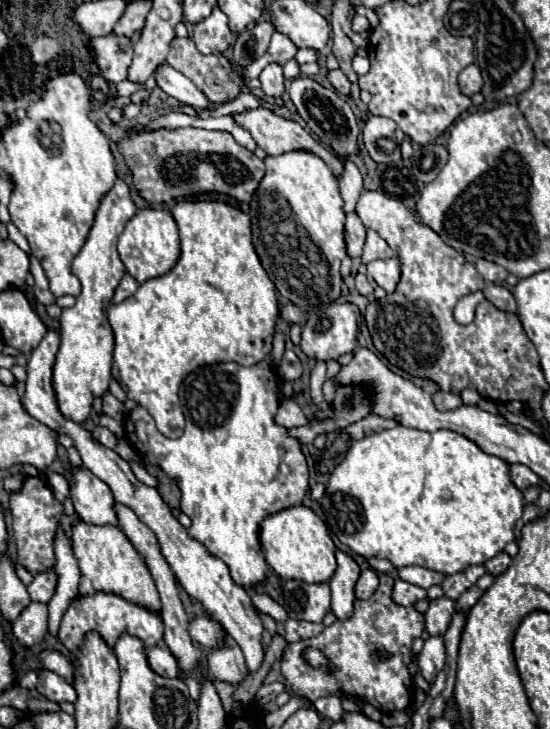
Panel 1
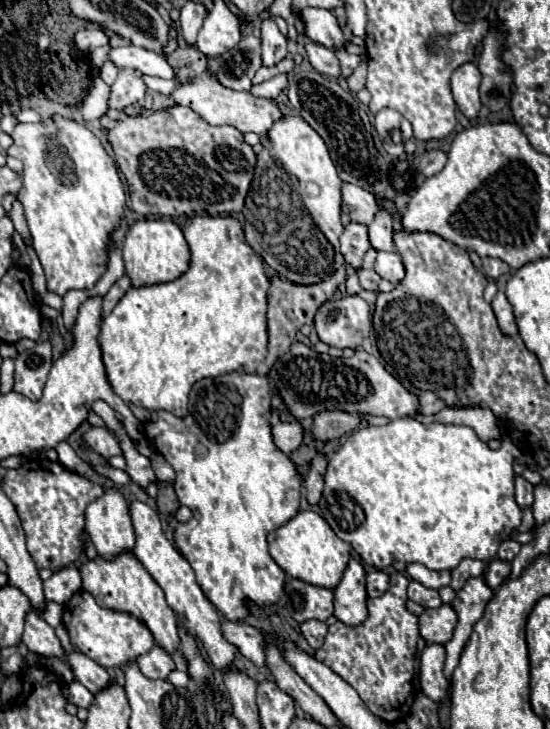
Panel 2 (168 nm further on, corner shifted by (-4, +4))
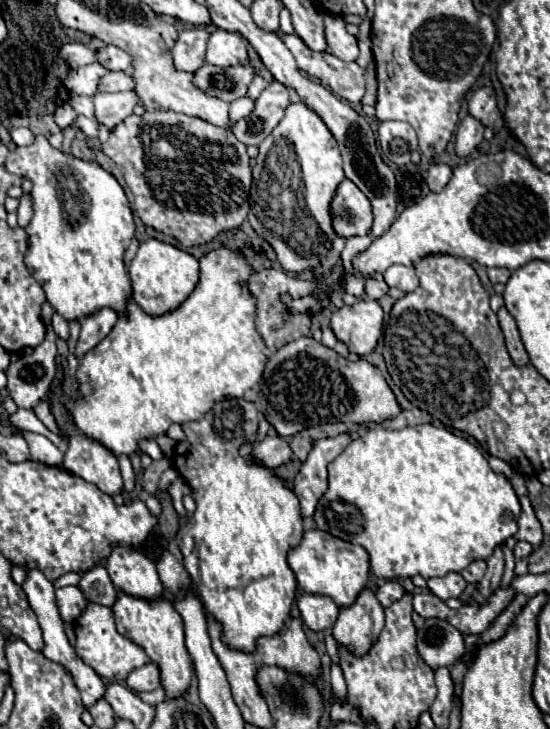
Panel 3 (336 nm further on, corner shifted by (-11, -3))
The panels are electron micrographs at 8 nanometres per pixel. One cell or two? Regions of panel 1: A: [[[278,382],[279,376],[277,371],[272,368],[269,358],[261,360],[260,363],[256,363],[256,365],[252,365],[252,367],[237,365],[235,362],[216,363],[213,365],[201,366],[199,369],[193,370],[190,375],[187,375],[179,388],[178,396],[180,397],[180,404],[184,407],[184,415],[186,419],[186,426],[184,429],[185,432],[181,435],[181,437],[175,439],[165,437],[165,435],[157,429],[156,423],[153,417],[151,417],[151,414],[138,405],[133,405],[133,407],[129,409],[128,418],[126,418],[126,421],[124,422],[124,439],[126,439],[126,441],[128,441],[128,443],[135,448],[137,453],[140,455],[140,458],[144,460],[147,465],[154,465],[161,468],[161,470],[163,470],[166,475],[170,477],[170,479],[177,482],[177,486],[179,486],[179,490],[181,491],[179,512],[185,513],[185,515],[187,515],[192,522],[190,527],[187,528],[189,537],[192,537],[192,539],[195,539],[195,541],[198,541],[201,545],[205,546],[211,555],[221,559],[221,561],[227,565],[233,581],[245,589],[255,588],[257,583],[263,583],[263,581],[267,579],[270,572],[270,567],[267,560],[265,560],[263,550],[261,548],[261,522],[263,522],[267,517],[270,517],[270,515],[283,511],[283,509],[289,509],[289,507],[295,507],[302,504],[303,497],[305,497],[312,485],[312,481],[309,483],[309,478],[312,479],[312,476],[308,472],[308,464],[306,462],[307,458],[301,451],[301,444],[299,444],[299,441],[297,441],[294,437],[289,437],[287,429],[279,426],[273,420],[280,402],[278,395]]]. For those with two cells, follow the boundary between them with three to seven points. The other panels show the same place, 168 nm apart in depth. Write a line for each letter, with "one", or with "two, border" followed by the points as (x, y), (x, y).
A: one

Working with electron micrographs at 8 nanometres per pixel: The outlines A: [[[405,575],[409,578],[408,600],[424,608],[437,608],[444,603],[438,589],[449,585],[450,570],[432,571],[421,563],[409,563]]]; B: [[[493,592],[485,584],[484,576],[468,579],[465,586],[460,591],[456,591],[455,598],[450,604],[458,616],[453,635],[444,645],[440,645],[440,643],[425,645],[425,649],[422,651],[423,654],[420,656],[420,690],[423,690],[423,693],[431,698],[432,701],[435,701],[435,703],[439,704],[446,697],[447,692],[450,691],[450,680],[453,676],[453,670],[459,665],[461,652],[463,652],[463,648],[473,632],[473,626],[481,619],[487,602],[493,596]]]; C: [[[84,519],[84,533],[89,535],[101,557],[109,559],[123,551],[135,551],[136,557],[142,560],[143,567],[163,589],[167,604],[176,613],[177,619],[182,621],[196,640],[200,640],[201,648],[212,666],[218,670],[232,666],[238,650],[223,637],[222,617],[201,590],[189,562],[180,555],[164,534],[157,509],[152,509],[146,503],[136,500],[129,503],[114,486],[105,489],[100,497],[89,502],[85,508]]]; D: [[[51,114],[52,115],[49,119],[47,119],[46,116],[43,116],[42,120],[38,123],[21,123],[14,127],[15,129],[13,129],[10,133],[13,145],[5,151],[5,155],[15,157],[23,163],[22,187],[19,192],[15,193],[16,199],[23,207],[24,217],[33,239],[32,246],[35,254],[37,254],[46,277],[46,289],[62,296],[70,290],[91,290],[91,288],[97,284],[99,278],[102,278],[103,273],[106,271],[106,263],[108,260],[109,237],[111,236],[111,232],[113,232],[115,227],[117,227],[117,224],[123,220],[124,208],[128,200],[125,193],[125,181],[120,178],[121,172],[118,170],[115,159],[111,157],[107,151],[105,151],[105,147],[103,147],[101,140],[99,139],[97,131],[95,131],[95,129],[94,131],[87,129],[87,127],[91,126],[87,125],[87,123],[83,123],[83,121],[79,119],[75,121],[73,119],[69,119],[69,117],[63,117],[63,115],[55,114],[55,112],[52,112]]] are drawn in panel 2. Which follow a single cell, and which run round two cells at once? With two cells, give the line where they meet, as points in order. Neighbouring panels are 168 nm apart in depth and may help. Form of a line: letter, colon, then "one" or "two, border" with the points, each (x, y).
A: two, border (409, 579), (417, 580), (424, 586), (437, 590)
B: two, border (444, 645), (445, 657), (442, 673), (449, 680)
C: two, border (130, 503), (128, 508), (134, 531), (134, 550)
D: one

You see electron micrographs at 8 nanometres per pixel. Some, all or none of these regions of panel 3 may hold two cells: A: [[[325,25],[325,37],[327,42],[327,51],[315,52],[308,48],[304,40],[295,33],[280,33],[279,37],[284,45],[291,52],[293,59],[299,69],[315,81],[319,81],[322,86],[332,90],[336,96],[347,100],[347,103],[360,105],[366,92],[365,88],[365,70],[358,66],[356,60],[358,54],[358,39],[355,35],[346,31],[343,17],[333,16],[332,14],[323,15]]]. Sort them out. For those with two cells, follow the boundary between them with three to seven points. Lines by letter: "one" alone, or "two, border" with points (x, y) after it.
A: two, border (328, 49), (331, 53), (345, 61), (355, 61)

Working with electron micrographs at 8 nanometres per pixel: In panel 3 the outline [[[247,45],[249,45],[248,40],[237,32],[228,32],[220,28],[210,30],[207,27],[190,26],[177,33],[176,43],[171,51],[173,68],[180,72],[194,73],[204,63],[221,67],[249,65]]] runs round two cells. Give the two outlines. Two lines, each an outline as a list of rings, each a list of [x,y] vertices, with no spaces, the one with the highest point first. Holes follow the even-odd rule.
[[[193,27],[177,33],[171,56],[173,68],[180,72],[194,73],[206,63],[207,42],[210,28]]]
[[[212,28],[207,42],[206,63],[221,67],[249,65],[247,45],[248,40],[237,32]]]

